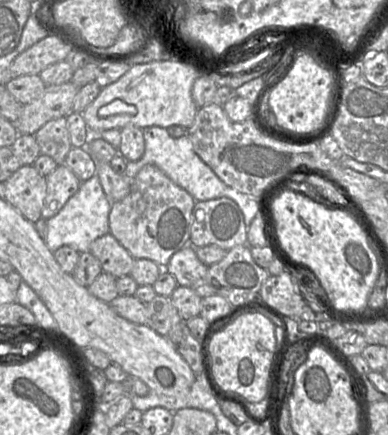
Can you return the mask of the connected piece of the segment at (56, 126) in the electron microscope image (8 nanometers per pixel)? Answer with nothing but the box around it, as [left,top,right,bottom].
[34,117,71,165]

